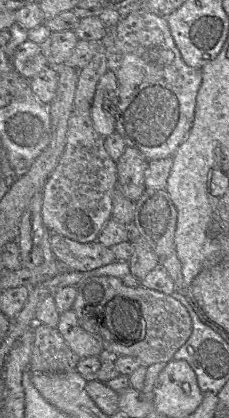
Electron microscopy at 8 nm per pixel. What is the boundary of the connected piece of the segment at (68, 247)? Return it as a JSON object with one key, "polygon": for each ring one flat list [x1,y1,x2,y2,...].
{"polygon":[[50,233,49,238,55,259,65,264,68,269,87,272,116,261,110,249,97,240,80,243,56,233]]}

